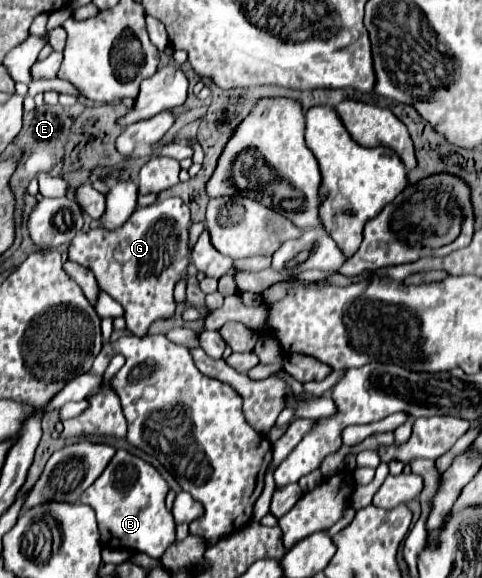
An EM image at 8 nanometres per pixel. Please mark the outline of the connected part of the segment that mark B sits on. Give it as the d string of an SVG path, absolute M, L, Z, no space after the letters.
M120 449L102 471L102 475L82 493L82 503L96 511L102 545L112 549L130 549L150 557L162 557L176 541L176 523L166 509L168 483L146 461Z

